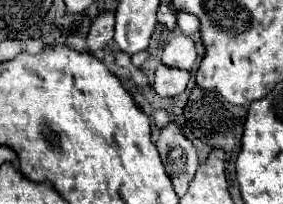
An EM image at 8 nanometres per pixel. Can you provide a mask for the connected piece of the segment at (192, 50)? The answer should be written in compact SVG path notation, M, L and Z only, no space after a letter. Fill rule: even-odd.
M178 33L164 47L162 63L168 65L168 67L178 67L178 69L188 69L190 71L194 67L196 57L198 57L198 53L196 53L196 43L192 41L192 37Z

